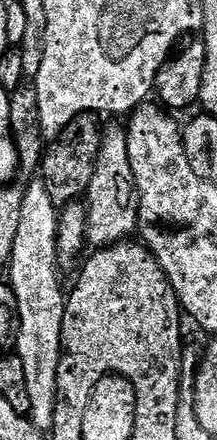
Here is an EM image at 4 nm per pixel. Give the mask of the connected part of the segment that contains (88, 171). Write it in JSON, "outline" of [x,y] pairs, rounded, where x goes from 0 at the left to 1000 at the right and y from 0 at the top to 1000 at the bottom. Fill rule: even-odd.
{"outline":[[[438,257],[359,261],[332,280],[230,318],[198,345],[189,373],[189,411],[217,423],[226,448],[263,473],[313,470],[323,461],[378,455],[429,411],[447,357],[475,318],[475,289],[461,264]]]}

